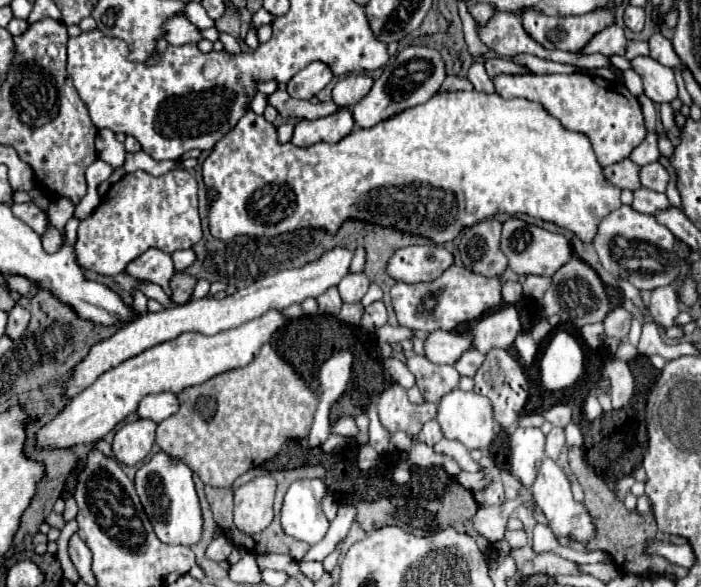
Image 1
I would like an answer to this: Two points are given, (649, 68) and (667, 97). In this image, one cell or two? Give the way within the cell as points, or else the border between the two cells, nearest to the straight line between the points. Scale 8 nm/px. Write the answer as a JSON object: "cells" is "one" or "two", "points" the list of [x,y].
{"cells":"one","points":[[661,80]]}

